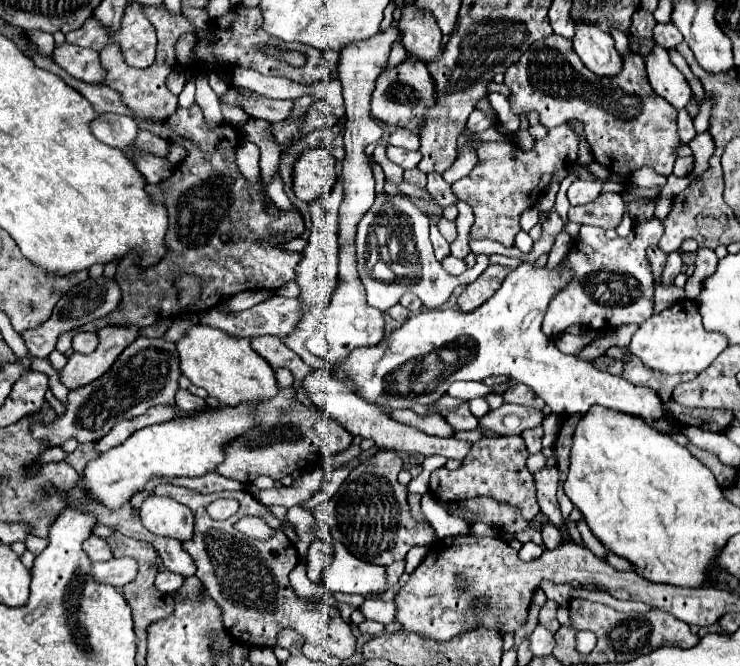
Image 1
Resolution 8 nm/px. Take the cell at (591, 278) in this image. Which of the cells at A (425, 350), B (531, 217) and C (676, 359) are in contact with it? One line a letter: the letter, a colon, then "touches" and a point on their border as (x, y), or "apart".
A: touches (553, 298)
B: apart
C: touches (646, 319)

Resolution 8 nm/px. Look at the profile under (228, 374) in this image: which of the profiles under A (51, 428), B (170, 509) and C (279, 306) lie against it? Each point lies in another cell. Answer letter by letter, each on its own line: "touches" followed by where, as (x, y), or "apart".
A: touches (178, 358)
B: apart
C: touches (222, 331)

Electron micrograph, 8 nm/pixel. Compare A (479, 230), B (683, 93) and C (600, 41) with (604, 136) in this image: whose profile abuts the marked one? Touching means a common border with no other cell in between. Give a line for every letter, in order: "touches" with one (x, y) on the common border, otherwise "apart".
A: touches (558, 125)
B: touches (653, 88)
C: touches (589, 69)

